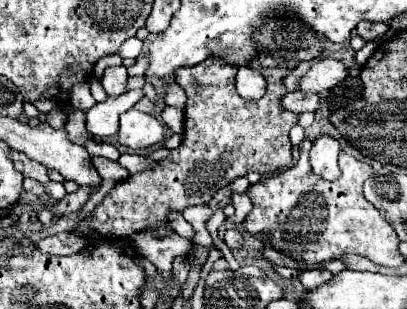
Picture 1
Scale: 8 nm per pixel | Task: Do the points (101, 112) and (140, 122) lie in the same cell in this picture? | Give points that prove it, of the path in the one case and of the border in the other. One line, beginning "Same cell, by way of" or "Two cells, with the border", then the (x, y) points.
Two cells, with the border (117, 135), (119, 131), (120, 115), (134, 108)

